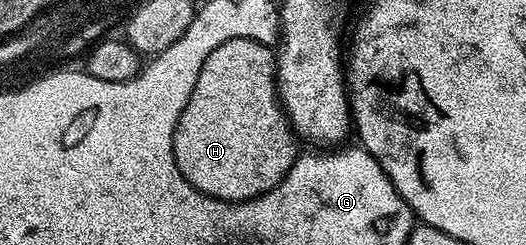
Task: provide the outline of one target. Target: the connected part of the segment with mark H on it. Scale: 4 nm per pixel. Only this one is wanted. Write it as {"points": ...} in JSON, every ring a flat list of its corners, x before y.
{"points":[[231,38,202,57,196,69,193,93,173,134,173,156,177,168,199,192,228,203,254,199,278,187,295,164,299,149,295,144,294,129,278,98,275,58,276,53,270,45,249,38]]}

